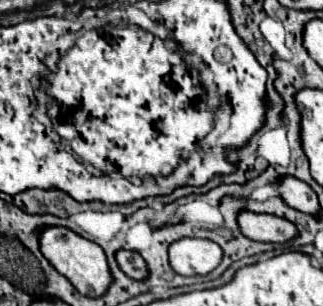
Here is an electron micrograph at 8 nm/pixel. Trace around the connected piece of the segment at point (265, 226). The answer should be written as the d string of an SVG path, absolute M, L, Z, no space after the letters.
M250 210L238 212L238 228L246 238L258 242L286 242L296 236L296 228L292 222L272 214L256 214Z

